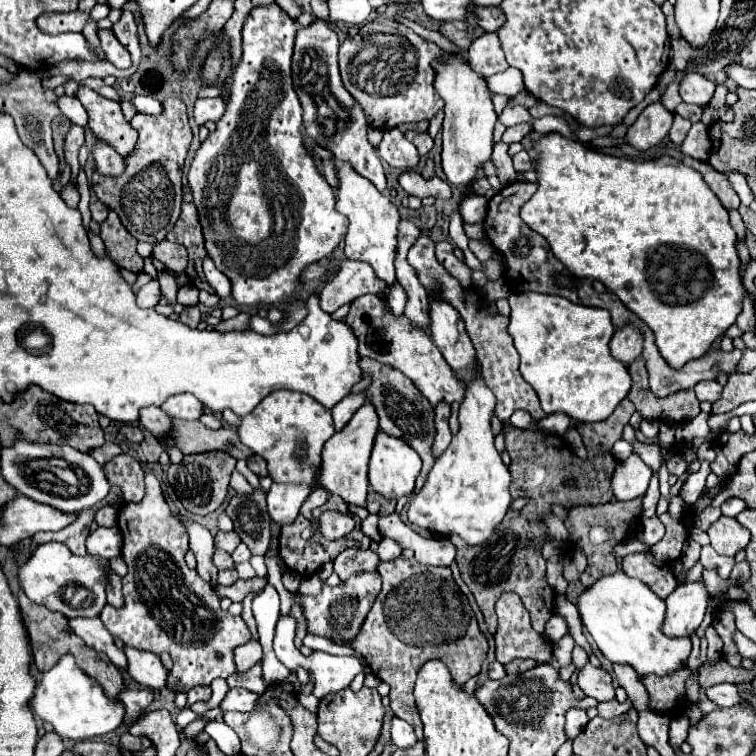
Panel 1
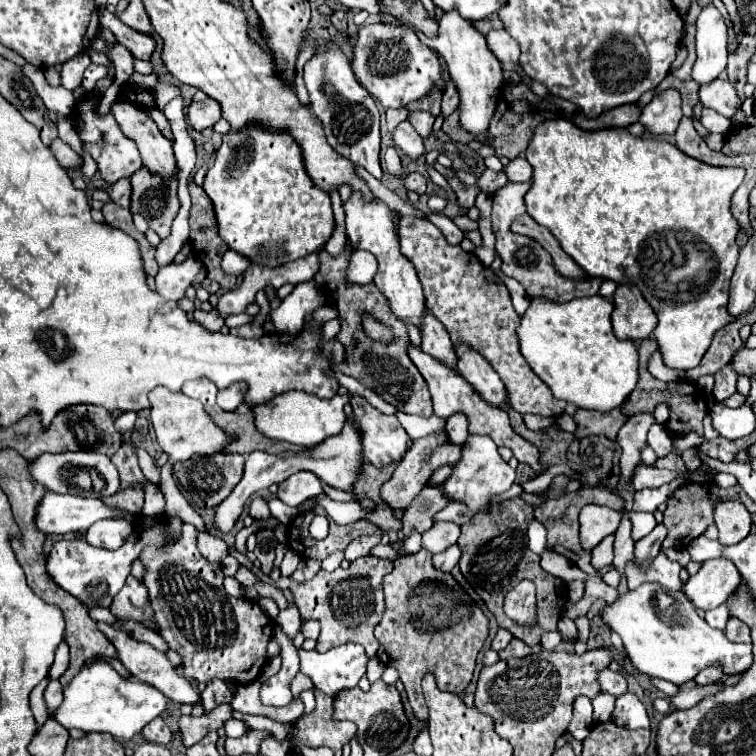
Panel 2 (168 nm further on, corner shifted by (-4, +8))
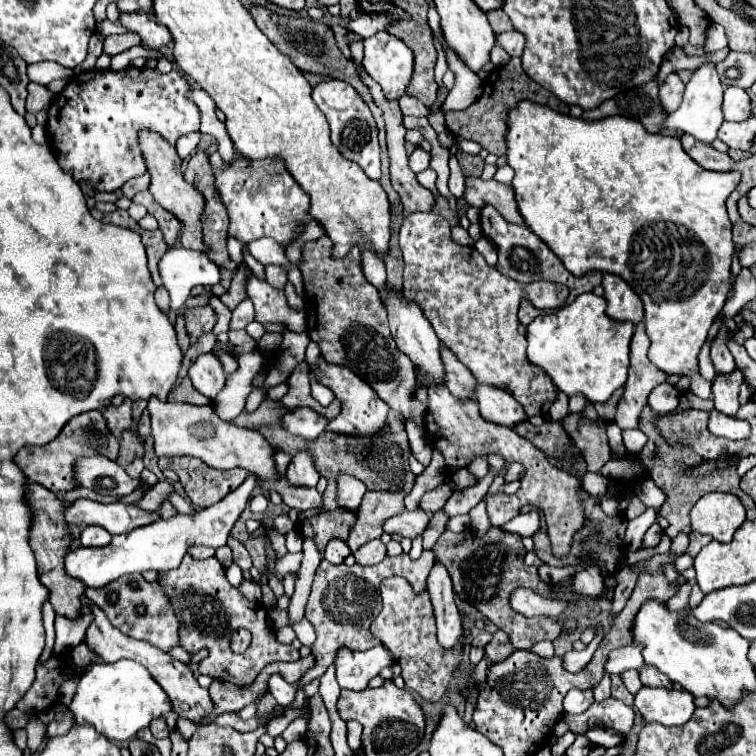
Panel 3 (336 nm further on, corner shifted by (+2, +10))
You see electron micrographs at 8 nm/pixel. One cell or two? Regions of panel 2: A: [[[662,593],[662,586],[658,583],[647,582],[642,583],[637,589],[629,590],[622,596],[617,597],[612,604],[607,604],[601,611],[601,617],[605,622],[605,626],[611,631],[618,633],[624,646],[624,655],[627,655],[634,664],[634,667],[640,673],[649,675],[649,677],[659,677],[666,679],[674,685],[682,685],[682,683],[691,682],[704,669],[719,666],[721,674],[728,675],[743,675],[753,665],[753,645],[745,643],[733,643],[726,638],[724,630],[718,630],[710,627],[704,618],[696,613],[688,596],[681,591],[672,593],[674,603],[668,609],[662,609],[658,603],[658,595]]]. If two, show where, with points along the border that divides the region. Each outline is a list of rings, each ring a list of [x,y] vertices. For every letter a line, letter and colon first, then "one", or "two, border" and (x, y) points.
A: one

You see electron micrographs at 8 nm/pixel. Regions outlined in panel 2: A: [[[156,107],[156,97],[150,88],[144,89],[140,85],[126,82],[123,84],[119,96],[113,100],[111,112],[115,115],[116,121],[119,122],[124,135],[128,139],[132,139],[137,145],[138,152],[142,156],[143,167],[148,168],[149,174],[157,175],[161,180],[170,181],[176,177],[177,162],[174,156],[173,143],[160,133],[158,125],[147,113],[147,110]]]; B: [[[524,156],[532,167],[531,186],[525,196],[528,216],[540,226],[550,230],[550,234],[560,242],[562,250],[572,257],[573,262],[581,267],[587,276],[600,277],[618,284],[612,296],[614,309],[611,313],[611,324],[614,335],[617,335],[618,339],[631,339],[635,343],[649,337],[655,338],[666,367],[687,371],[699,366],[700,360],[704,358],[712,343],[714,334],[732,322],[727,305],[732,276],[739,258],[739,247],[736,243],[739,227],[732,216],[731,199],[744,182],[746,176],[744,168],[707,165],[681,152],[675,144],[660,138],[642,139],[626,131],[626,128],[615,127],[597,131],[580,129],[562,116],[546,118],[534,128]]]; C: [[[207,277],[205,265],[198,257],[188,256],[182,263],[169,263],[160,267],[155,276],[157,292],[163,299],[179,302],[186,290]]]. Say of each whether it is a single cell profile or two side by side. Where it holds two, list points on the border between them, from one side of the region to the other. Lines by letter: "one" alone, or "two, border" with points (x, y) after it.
A: two, border (118, 97), (132, 103), (146, 110)
B: two, border (618, 284), (630, 282), (651, 307), (657, 318), (652, 336)
C: one

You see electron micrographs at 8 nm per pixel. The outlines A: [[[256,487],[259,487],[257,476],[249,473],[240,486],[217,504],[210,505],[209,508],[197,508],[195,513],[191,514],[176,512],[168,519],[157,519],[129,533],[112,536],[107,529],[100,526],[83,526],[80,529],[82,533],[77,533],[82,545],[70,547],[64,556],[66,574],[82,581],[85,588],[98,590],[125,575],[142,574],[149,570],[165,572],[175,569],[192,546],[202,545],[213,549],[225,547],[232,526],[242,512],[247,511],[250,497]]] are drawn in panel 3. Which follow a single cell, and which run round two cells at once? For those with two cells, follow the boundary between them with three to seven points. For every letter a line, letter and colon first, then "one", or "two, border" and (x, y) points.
A: two, border (113, 536), (104, 546), (82, 545)

